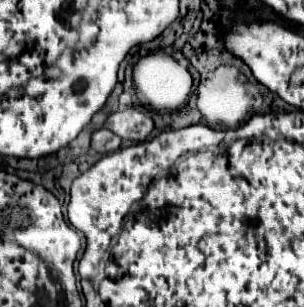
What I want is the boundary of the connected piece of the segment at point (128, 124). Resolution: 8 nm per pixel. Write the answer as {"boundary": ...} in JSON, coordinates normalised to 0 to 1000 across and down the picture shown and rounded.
{"boundary":[[[421,349],[421,355],[401,355],[401,362],[375,362],[349,401],[342,401],[349,420],[362,420],[375,440],[388,440],[395,453],[421,453],[421,459],[474,459],[507,401],[493,388],[493,375],[441,355],[441,349]]]}

